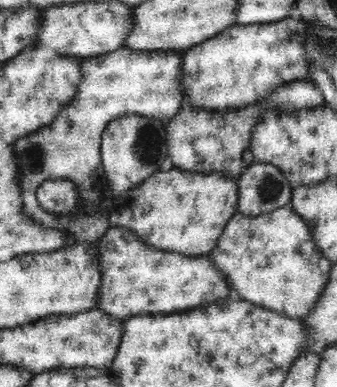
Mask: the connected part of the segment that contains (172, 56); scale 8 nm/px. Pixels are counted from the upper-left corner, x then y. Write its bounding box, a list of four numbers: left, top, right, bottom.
[16,46,182,243]

